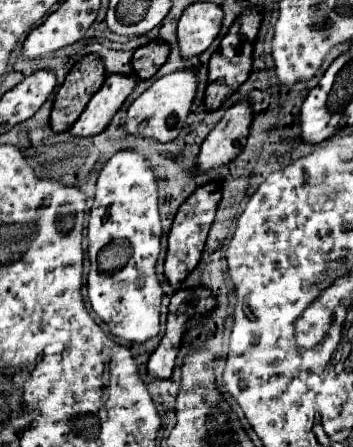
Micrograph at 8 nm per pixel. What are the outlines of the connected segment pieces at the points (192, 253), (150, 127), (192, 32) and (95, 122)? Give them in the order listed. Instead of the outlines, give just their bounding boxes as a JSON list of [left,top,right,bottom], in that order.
[[164,180,222,288],[126,66,198,142],[178,2,222,58],[70,74,136,136]]

